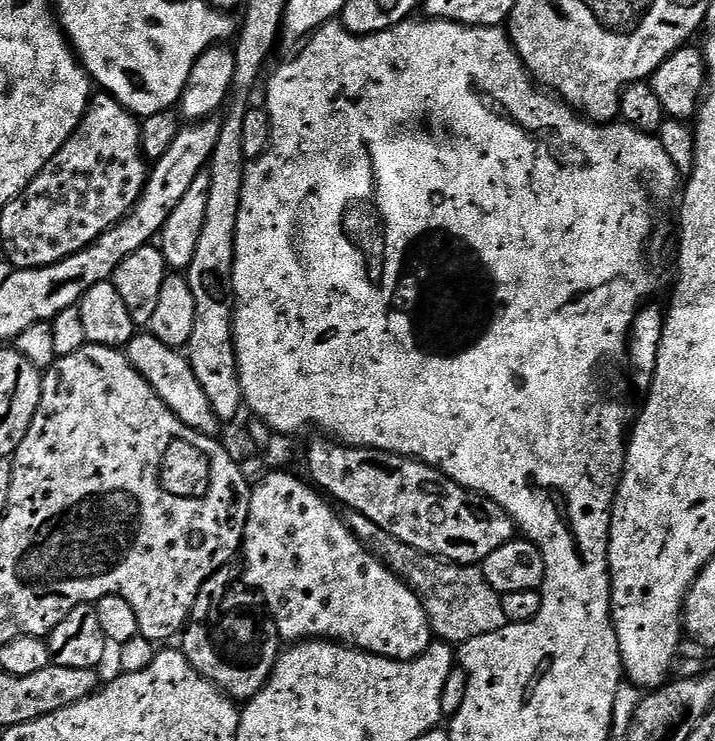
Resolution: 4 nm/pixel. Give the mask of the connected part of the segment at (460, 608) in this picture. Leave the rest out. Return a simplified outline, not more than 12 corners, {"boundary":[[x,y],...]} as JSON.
{"boundary":[[366,514],[348,529],[453,646],[508,624],[483,567],[406,546]]}

